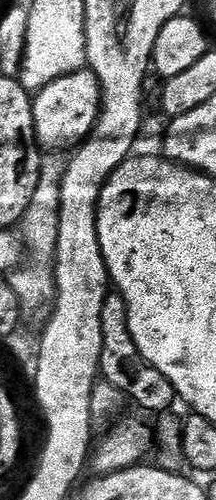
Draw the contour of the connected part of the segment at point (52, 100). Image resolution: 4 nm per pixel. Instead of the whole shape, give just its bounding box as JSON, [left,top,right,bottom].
[32,73,101,148]

